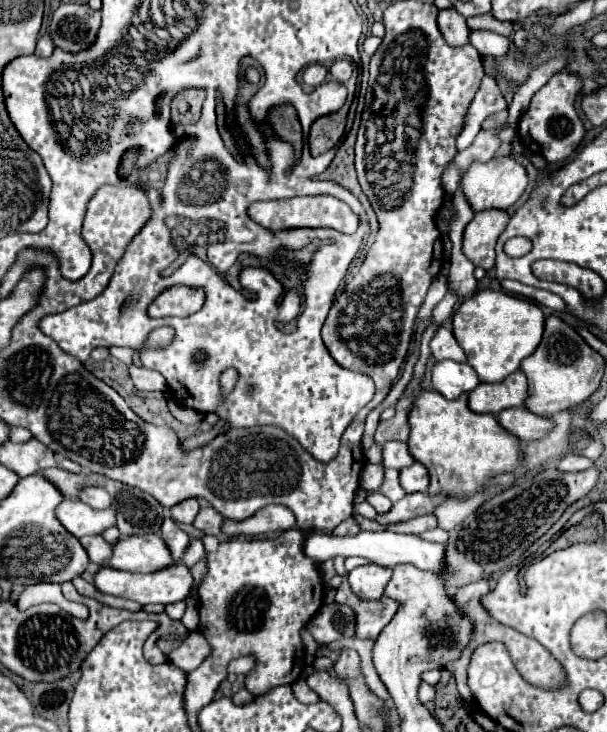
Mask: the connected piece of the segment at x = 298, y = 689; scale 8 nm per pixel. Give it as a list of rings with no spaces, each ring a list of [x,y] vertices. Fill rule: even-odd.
[[[296,680],[296,682],[292,684],[292,688],[294,688],[294,696],[296,696],[302,704],[314,704],[314,702],[320,700],[318,694],[308,688],[306,680]]]

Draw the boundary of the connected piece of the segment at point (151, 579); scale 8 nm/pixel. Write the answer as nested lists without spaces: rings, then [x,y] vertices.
[[[174,564],[172,568],[162,568],[160,572],[148,572],[148,574],[132,574],[132,572],[122,572],[122,570],[114,570],[114,568],[104,566],[94,576],[94,586],[102,594],[128,598],[128,600],[134,600],[138,604],[170,604],[170,602],[184,600],[190,592],[192,584],[194,584],[192,572],[184,564]]]

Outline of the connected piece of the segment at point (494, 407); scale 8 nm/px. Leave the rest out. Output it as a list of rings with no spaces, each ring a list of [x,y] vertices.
[[[522,370],[512,372],[508,378],[496,384],[482,382],[468,394],[468,406],[474,412],[488,412],[498,414],[500,410],[512,408],[512,406],[524,406],[526,400],[526,376]]]

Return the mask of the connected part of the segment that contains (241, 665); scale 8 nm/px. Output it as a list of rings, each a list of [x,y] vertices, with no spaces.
[[[242,656],[242,658],[236,658],[228,664],[228,672],[234,672],[234,674],[246,674],[250,668],[254,666],[254,660],[250,656]]]

